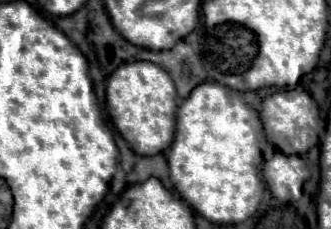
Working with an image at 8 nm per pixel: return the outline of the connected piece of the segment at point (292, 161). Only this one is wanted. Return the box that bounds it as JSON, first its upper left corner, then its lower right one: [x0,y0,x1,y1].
[263,152,309,202]

